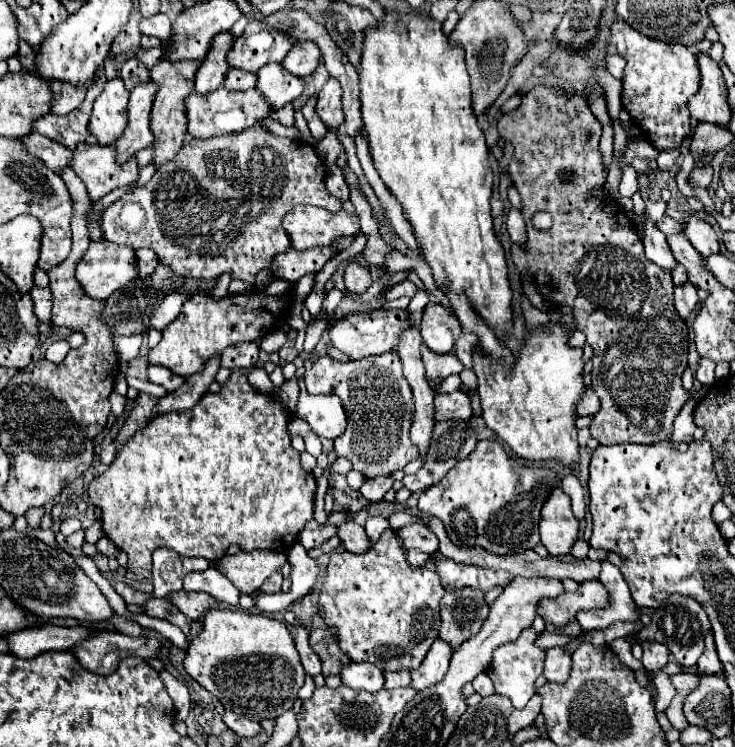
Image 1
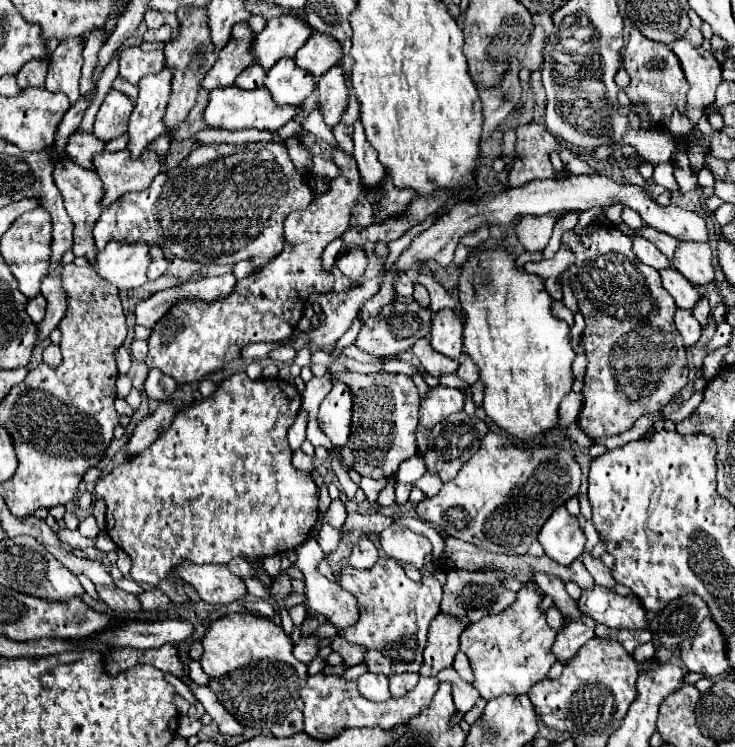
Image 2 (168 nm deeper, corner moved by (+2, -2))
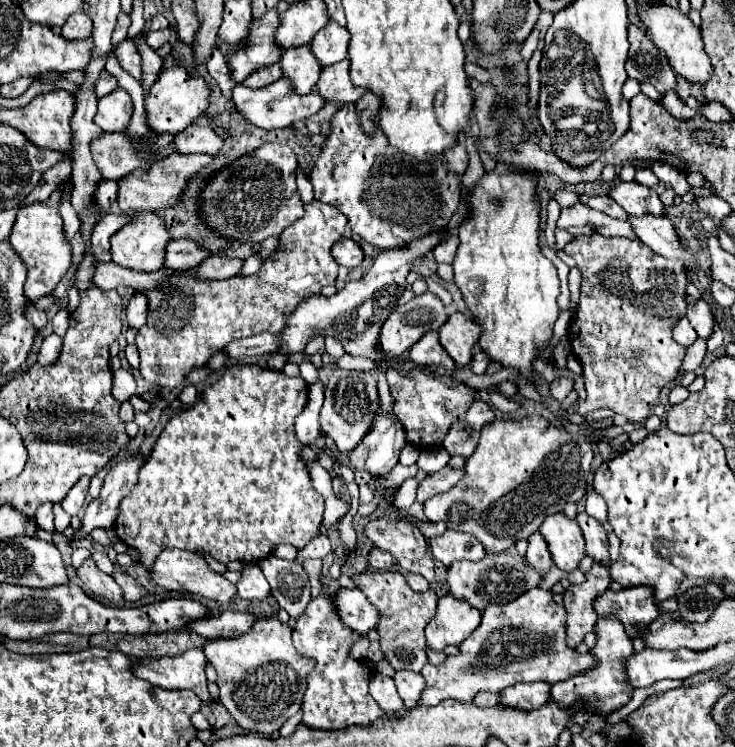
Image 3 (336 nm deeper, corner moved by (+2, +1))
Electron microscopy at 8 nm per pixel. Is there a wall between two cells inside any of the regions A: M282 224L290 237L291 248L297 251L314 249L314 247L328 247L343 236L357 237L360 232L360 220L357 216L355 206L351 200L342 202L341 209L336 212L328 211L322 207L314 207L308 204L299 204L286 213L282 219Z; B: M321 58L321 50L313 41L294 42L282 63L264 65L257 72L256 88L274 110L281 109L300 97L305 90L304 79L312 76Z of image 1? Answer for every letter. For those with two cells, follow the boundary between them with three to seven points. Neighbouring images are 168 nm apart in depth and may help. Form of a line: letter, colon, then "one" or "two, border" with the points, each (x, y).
A: one
B: two, border (282, 63), (281, 65), (284, 68), (304, 78)

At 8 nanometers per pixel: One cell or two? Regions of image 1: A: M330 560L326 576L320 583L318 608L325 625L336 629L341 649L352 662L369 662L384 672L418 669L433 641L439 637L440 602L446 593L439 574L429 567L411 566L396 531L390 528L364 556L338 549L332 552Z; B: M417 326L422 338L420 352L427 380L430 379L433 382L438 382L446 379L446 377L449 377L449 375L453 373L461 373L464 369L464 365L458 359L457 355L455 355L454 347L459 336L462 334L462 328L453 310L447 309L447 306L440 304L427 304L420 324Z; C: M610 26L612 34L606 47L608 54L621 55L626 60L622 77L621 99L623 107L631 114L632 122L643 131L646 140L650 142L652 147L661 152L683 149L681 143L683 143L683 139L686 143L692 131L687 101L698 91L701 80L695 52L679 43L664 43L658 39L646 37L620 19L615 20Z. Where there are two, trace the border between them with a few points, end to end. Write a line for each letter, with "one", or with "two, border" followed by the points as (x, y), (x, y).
A: one
B: two, border (422, 342), (434, 352), (453, 352)
C: one

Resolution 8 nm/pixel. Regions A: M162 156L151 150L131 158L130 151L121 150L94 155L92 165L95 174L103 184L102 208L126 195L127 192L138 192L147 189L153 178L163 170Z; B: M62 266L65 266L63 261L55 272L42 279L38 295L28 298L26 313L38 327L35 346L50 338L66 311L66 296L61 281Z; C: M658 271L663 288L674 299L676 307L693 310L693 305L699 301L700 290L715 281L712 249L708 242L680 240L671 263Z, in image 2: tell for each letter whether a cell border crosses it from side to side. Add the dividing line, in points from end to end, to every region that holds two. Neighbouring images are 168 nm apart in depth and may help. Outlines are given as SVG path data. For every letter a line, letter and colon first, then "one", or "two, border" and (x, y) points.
A: one
B: two, border (41, 291), (47, 304), (45, 314), (37, 324)
C: two, border (670, 263), (685, 277), (700, 289)

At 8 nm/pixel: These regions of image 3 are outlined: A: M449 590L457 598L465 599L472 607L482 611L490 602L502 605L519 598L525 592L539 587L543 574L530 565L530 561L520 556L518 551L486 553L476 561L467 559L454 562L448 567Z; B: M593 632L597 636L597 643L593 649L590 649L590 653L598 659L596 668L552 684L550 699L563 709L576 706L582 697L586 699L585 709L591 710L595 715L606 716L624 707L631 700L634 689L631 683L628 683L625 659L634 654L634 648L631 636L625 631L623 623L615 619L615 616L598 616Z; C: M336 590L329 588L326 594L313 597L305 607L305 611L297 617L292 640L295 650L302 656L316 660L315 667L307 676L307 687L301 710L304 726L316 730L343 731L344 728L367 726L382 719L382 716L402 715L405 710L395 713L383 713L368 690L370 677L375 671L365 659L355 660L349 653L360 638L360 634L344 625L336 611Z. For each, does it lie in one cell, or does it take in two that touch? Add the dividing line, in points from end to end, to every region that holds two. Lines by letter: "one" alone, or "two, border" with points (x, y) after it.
A: one
B: one
C: one

